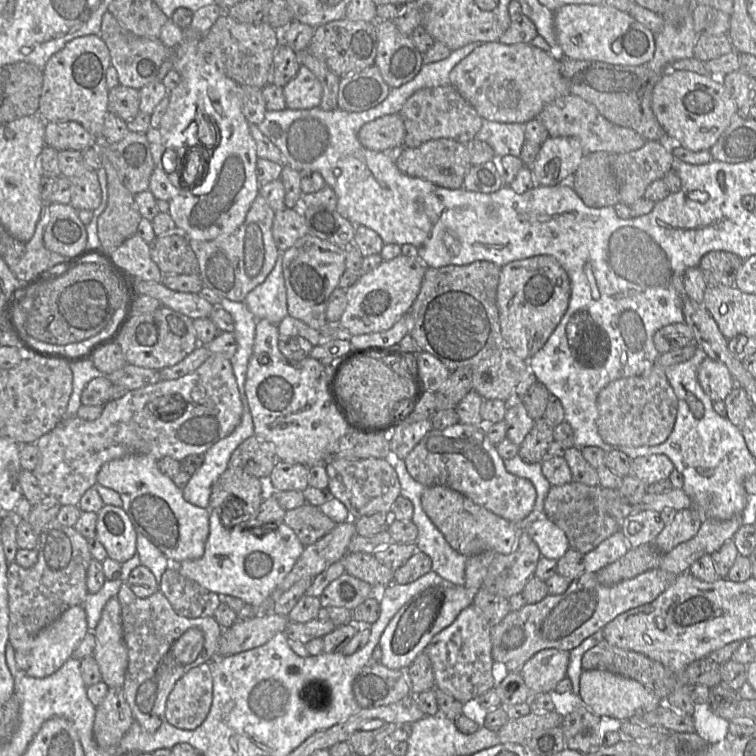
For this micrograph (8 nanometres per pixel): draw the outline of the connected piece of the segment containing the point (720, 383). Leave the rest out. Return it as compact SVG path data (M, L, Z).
M706 357L698 368L698 381L712 401L724 401L736 386L726 365Z

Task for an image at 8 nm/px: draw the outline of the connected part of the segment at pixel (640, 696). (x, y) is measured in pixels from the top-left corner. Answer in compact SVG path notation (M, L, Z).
M583 670L579 696L584 706L594 714L621 721L634 717L640 711L651 711L664 703L639 682L605 670Z

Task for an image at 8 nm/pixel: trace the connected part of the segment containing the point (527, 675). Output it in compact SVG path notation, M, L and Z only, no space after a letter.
M555 648L543 649L531 657L520 674L531 694L550 693L567 677L569 651Z

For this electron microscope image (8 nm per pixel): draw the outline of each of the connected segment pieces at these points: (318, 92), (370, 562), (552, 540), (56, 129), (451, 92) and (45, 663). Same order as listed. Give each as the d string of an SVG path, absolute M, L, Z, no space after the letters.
M304 65L283 86L286 107L289 109L311 109L318 107L322 98L322 85L317 77Z
M347 552L340 561L346 573L378 591L394 583L394 572L380 563L373 554Z
M546 516L533 521L526 531L537 544L541 556L548 559L557 561L570 548L565 533Z
M75 121L47 122L45 126L45 145L57 151L84 151L95 145L95 138Z
M450 84L422 88L414 92L398 113L405 126L403 148L413 148L439 138L453 139L461 143L472 140L482 126L482 117Z
M82 605L67 609L38 633L32 643L29 666L24 673L34 678L50 676L72 657L88 632Z

